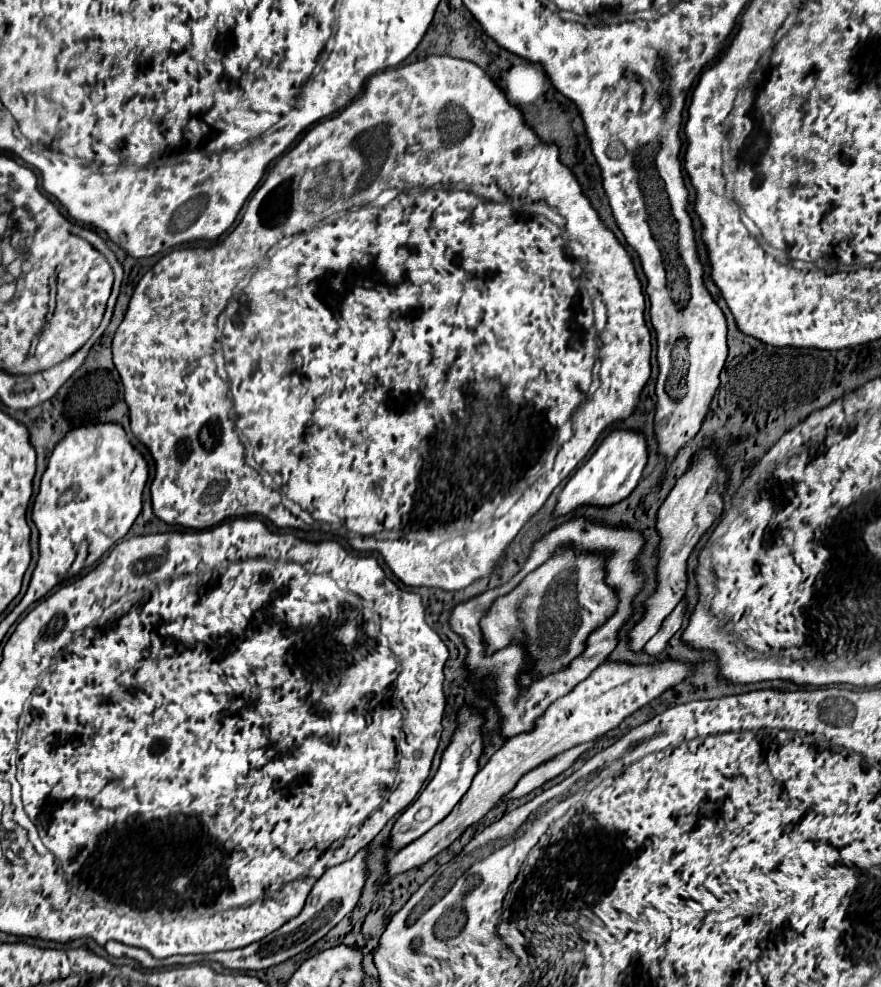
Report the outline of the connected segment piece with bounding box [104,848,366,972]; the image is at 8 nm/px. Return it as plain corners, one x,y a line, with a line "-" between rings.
362,848
354,858
332,866
328,872
324,872
324,876
314,884
312,892
308,894
308,900
304,904
304,908
300,910
298,916
294,916
294,920
288,920
282,928
270,932
264,940
258,940
246,948
240,950
228,950
228,952
214,952
214,954
200,954
200,956
174,956
168,960
154,960
152,956
148,956
146,950
140,948
132,948
132,946
124,946
120,942
108,942
104,948
112,958
122,958
128,956
132,960
136,960
142,968
154,970
154,968
172,968
176,964
192,964
194,962
202,962
202,960
214,960
220,962
222,968
226,970
268,970
272,966
278,966
282,962
286,962
288,958
308,950
314,942
318,942
320,938
324,938
358,902
360,898
360,890
364,886
366,880
366,866
364,866
364,856
366,856
366,848

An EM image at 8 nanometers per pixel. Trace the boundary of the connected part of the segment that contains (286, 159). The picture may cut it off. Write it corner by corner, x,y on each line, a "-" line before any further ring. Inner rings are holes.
428,56
428,58
426,58
426,60
422,60
422,62
414,62
414,64
408,64
408,66
398,66
398,68
390,68
390,70
386,70
386,72
380,72
380,74
374,74
374,76
372,76
372,78
370,78
370,80
368,80
368,84
366,84
366,88
364,88
364,92
362,92
362,96
358,96
358,98
356,98
356,100
354,100
354,102
352,102
352,104
350,104
350,106
346,106
346,108
344,108
344,110
342,110
342,112
340,112
340,114
338,114
338,116
332,116
332,118
326,118
326,120
322,120
322,122
318,122
318,124
316,124
316,126
312,126
312,128
310,128
310,130
308,130
308,132
306,132
306,134
304,134
304,136
302,136
302,140
300,140
300,142
298,142
298,144
296,144
296,146
294,146
294,148
292,148
292,150
290,150
290,152
286,152
286,154
284,154
284,156
280,156
280,158
278,158
278,160
276,160
276,164
274,164
274,166
272,166
272,170
270,170
270,172
268,172
268,176
266,176
266,180
264,180
264,182
262,182
262,186
260,186
260,188
258,188
258,190
256,190
256,192
254,192
254,196
252,196
252,198
250,198
250,202
248,202
248,204
246,204
246,210
244,210
244,214
242,214
242,220
240,220
240,224
238,224
238,226
236,226
236,228
234,228
234,230
232,230
232,232
230,232
230,234
228,234
228,236
226,236
226,238
224,238
224,240
220,240
220,242
216,242
216,244
212,244
212,246
208,246
208,248
178,248
178,250
172,250
172,252
170,252
170,254
166,254
166,256
164,256
164,258
162,258
162,260
160,260
160,262
158,262
158,264
156,264
156,266
154,266
154,268
150,268
150,270
148,270
148,272
146,272
146,274
144,274
144,276
142,276
142,280
140,280
140,282
138,282
138,286
136,286
136,288
134,288
134,294
132,294
132,298
130,298
130,306
128,306
128,310
126,310
126,316
124,316
124,320
122,320
122,324
120,324
120,326
118,326
118,330
116,330
116,334
114,334
114,340
112,340
112,352
114,352
114,364
116,364
116,368
118,368
118,374
120,374
120,378
122,378
122,384
124,384
124,390
126,390
126,392
124,392
124,398
126,398
126,404
128,404
128,408
130,408
130,426
132,426
132,432
134,432
134,434
136,434
136,436
138,436
138,438
140,438
140,440
142,440
142,444
146,444
146,446
148,446
148,450
150,450
150,452
152,452
152,458
154,458
154,460
156,460
156,478
154,478
154,480
152,480
152,486
150,486
150,494
152,494
152,508
154,508
154,514
156,514
156,516
158,516
158,518
160,518
160,520
164,520
164,522
166,522
166,524
180,524
180,526
184,526
184,528
196,528
196,530
204,530
204,528
212,528
212,526
216,526
216,524
220,524
220,522
224,522
224,520
226,520
226,518
240,518
240,516
254,516
254,514
258,514
258,516
266,516
266,518
268,518
268,520
272,520
272,522
274,522
274,524
276,524
276,526
280,526
280,528
302,528
302,530
304,530
304,528
306,528
306,524
304,524
304,522
302,522
302,520
300,520
300,518
298,518
298,516
294,516
294,514
292,514
292,512
290,512
290,510
288,510
288,508
286,508
286,506
284,506
284,504
282,504
282,500
280,500
280,492
274,492
274,490
272,490
272,488
268,488
268,486
264,486
264,484
262,484
262,480
260,480
260,476
258,476
258,474
256,474
256,470
254,470
254,468
250,468
250,466
248,466
248,464
246,464
246,462
244,462
244,460
246,460
246,450
244,450
244,446
242,446
242,444
240,444
240,438
238,438
238,434
236,434
236,430
234,430
234,416
236,416
236,426
240,426
240,428
242,428
242,430
244,430
244,434
246,434
246,436
248,436
248,440
250,440
250,444
252,444
252,446
254,446
254,458
256,458
256,462
258,462
258,464
260,464
260,466
262,466
262,468
264,468
264,470
268,470
268,472
270,472
270,474
272,474
272,478
274,478
274,482
276,482
276,486
278,486
278,488
280,488
280,490
282,490
282,492
284,492
284,494
286,494
286,496
288,496
288,498
292,498
292,500
294,500
294,502
298,502
298,504
300,504
300,506
302,506
302,508
304,508
304,510
306,510
306,512
310,512
310,514
312,514
312,516
314,516
314,520
318,520
318,522
319,522
319,529
320,529
320,530
321,530
321,531
322,531
322,532
323,532
323,533
332,533
332,532
333,532
333,531
340,531
340,530
341,530
341,524
346,524
346,526
348,526
348,530
352,530
352,532
360,532
360,534
362,534
362,536
372,536
372,540
376,540
376,546
378,546
378,552
380,552
380,554
382,554
382,556
384,556
384,560
386,560
386,564
388,564
388,566
390,566
390,570
392,570
392,572
394,572
394,574
396,574
396,576
398,576
398,578
400,578
400,580
402,580
402,582
404,582
404,584
408,584
408,586
434,586
434,588
444,588
444,590
460,590
460,588
464,588
464,586
468,586
468,584
472,584
472,582
474,582
474,580
478,580
478,578
482,578
482,576
488,576
488,574
490,574
490,570
492,570
492,568
494,568
494,562
496,562
496,560
498,560
498,558
500,558
500,556
502,556
502,554
504,554
504,548
506,548
506,546
508,546
508,544
510,544
510,542
512,542
512,538
514,538
514,536
516,536
516,534
518,534
518,530
520,530
520,528
522,528
522,526
524,526
524,524
526,524
526,520
528,520
528,516
532,516
532,514
534,514
534,512
536,512
536,510
540,510
540,508
542,508
542,504
544,504
544,502
546,502
546,498
548,498
548,496
550,496
550,492
552,492
552,490
554,490
554,488
556,488
556,486
558,486
558,484
560,484
560,482
562,482
562,480
564,480
564,478
566,478
566,476
568,476
568,474
570,474
570,472
572,472
572,470
574,470
574,468
576,468
576,466
578,466
578,462
580,462
580,460
582,460
582,458
584,458
584,456
586,456
586,454
588,454
588,452
590,452
590,448
592,448
592,446
594,446
594,442
596,442
596,440
598,440
598,436
600,436
600,434
602,434
602,432
604,432
604,430
606,430
606,428
608,428
608,426
612,426
612,424
618,424
618,422
622,422
622,420
624,420
624,418
628,418
628,416
630,416
630,414
632,414
632,400
634,400
634,404
638,404
638,398
640,398
640,392
642,392
642,388
644,388
644,384
646,384
646,382
648,382
648,378
650,378
650,355
651,355
651,349
652,349
652,347
651,347
651,334
650,334
650,330
649,330
649,329
648,329
648,328
646,328
646,322
644,322
644,294
642,294
642,286
640,286
640,280
634,280
634,276
636,276
636,272
634,272
634,264
632,264
632,258
630,258
630,256
628,256
628,252
626,252
626,250
624,250
624,246
622,246
622,244
618,244
618,240
616,240
616,236
614,236
614,234
613,234
613,233
612,233
612,232
611,232
611,231
610,231
610,230
608,230
608,228
606,228
606,226
604,226
604,224
602,224
602,222
600,222
600,218
598,218
598,214
596,214
596,210
594,210
594,208
592,208
592,206
590,206
590,200
588,200
588,198
586,198
586,196
584,196
584,194
582,194
582,190
580,190
580,184
578,184
578,180
576,180
576,178
574,178
574,174
572,174
572,172
570,172
570,170
568,170
568,168
566,168
566,166
564,166
564,164
562,164
562,162
560,162
560,160
558,160
558,146
554,146
554,144
542,144
542,142
540,142
540,140
538,140
538,138
536,138
536,134
534,134
534,132
532,132
532,130
530,130
530,128
528,128
528,126
526,126
526,124
524,124
524,120
522,120
522,114
520,114
520,110
518,110
518,108
516,108
516,106
512,106
512,104
510,104
510,102
508,102
508,100
506,100
506,96
504,96
504,92
502,92
502,90
500,90
500,88
498,88
498,86
496,86
496,84
494,84
494,82
492,82
492,80
490,80
490,78
488,78
488,76
486,76
486,72
484,72
484,70
480,70
480,68
478,68
478,66
476,66
476,64
472,64
472,62
466,62
466,60
458,60
458,58
450,58
450,56
-
328,162
340,162
340,164
348,164
348,166
350,166
350,174
348,174
348,172
346,172
346,174
344,174
344,172
342,172
342,176
336,176
336,168
328,168
328,172
310,172
310,170
318,170
318,166
322,166
322,164
328,164
-
454,182
462,182
462,184
476,184
476,182
480,182
480,184
484,184
484,186
490,186
490,184
496,184
496,186
498,186
498,188
500,188
500,190
502,190
502,192
504,192
504,194
506,194
506,198
507,198
507,199
508,199
508,200
506,200
506,202
502,202
502,204
494,204
494,202
482,202
482,200
480,200
480,198
476,198
476,196
474,196
474,194
470,194
470,192
468,192
468,190
454,190
454,192
448,192
448,190
444,190
444,188
446,188
446,186
442,186
442,184
454,184
-
416,184
418,184
418,188
420,188
420,192
418,192
418,194
408,194
408,192
409,192
409,190
408,190
408,188
414,188
414,186
416,186
-
512,198
520,198
520,200
524,200
524,202
546,202
546,204
548,204
548,206
552,206
552,208
556,208
556,210
558,210
558,214
560,214
560,216
562,216
562,218
564,218
564,222
566,222
566,224
565,224
565,226
564,226
564,227
561,227
561,226
559,226
559,225
557,225
557,224
555,224
555,223
554,223
554,222
552,222
552,221
551,221
551,220
549,220
549,219
548,219
548,218
544,218
544,216
526,216
526,214
524,214
524,212
518,212
518,210
516,210
516,208
514,208
514,206
512,206
512,201
511,201
511,199
512,199
-
377,200
379,200
379,206
381,206
381,207
384,207
384,208
370,208
370,206
368,206
368,204
373,204
373,203
375,203
375,202
376,202
376,201
377,201
-
310,230
312,230
312,232
308,232
308,234
300,234
300,238
298,238
298,240
294,240
294,242
292,242
292,244
290,244
290,246
286,246
286,248
282,248
282,250
278,250
278,252
276,252
276,254
274,254
274,256
272,256
272,258
268,258
268,260
266,260
266,262
262,262
262,264
260,264
260,260
264,260
264,252
268,252
268,250
270,250
270,248
272,248
272,246
274,246
274,244
276,244
276,242
278,242
278,240
282,240
282,238
284,238
284,236
291,236
291,235
294,235
294,234
298,234
298,233
302,233
302,232
307,232
307,231
310,231
-
256,264
260,264
260,266
258,266
258,272
256,272
256,274
254,274
254,276
252,276
252,278
250,278
250,282
248,282
248,284
246,284
246,286
244,286
244,288
242,288
242,290
240,290
240,292
238,292
238,298
236,298
236,300
232,300
232,302
230,302
230,304
228,304
228,308
226,308
226,310
224,310
224,306
226,306
226,302
228,302
228,300
230,300
230,298
232,298
232,294
234,294
234,288
236,288
236,286
238,286
238,284
236,284
236,280
242,280
242,278
244,278
244,276
246,276
246,274
248,274
248,272
250,272
250,270
252,270
252,268
256,268
-
584,290
587,290
587,291
588,291
588,292
589,292
589,293
590,293
590,295
591,295
591,299
592,299
592,291
593,291
593,293
597,293
597,292
598,292
598,296
600,296
600,298
602,298
602,302
604,302
604,306
606,306
606,312
608,312
608,324
606,324
606,328
604,328
604,330
602,330
602,334
600,334
600,338
602,338
602,346
600,346
600,349
599,349
599,347
598,347
598,346
597,346
597,345
596,345
596,344
594,344
594,338
592,338
592,336
594,336
594,328
592,328
592,304
590,304
590,298
588,298
588,292
584,292
-
222,310
224,310
224,314
226,314
226,326
224,326
224,332
222,332
222,338
220,338
220,342
222,342
222,346
224,346
224,358
226,358
226,370
228,370
228,376
230,376
230,394
232,394
232,402
234,402
234,416
232,416
232,404
228,404
228,384
226,384
226,382
224,382
224,380
222,380
222,378
220,378
220,376
218,376
218,372
216,372
216,362
214,362
214,346
216,346
216,344
218,344
218,336
216,336
216,330
218,330
218,316
220,316
220,314
222,314
-
599,353
600,353
600,360
602,360
602,368
600,368
600,388
598,388
598,390
596,390
596,392
594,392
594,394
592,394
592,396
590,396
590,398
586,398
586,400
584,400
584,404
580,404
580,402
582,402
582,401
583,401
583,399
585,399
585,397
586,397
586,393
587,393
587,392
588,392
588,390
589,390
589,387
590,387
590,384
591,384
591,382
592,382
592,377
591,377
591,370
592,370
592,367
593,367
593,365
594,365
594,363
595,363
595,361
596,361
596,359
598,359
598,358
599,358
-
480,372
492,372
492,376
500,376
500,380
496,380
496,382
494,382
494,384
496,384
496,386
494,386
494,384
492,384
492,392
490,392
490,394
484,394
484,396
482,396
482,402
476,402
476,404
474,404
474,406
472,406
472,380
476,380
476,376
480,376
-
516,404
532,404
532,408
516,408
-
570,418
572,418
572,430
574,430
574,434
572,434
572,438
570,438
570,440
568,440
568,441
567,441
567,442
566,442
566,443
564,443
564,444
560,444
560,443
559,443
559,441
558,441
558,436
557,436
557,435
559,435
559,434
558,434
558,432
557,432
557,433
556,433
556,434
555,434
555,441
554,441
554,438
553,438
553,439
552,439
552,436
554,436
554,432
556,432
556,430
558,430
558,428
560,428
560,426
562,426
562,424
564,424
564,422
566,422
566,420
570,420
-
498,420
504,420
504,422
502,422
502,424
500,424
500,428
498,428
498,432
500,432
500,438
498,438
498,442
496,442
496,438
494,438
494,436
496,436
496,434
488,434
488,432
486,432
486,430
482,430
482,426
484,426
484,424
490,424
490,422
492,422
492,424
498,424
-
448,428
452,428
452,436
454,436
454,438
458,438
458,442
456,442
456,446
458,446
458,450
454,450
454,452
460,452
460,456
466,456
466,454
468,454
468,458
460,458
460,460
458,460
458,458
456,458
456,460
452,460
452,464
440,464
440,468
442,468
442,472
444,472
444,474
442,474
442,476
440,476
440,468
438,468
438,464
436,464
436,456
440,456
440,452
444,452
444,448
448,448
448,444
444,444
444,434
446,434
446,436
448,436
-
202,430
210,430
210,432
208,432
208,434
210,434
210,436
212,436
212,438
214,438
214,440
212,440
212,442
210,442
210,446
206,446
206,444
204,444
204,442
202,442
202,438
200,438
200,434
202,434
-
544,448
545,448
545,455
546,455
546,464
545,464
545,466
544,466
544,468
543,468
543,469
542,469
542,470
541,470
541,471
538,471
538,463
536,463
536,464
535,464
535,465
534,465
534,466
532,466
532,464
534,464
534,462
536,462
536,460
538,460
538,458
540,458
540,454
542,454
542,450
544,450
-
498,458
500,458
500,462
502,462
502,476
504,476
504,472
506,472
506,476
508,476
508,480
506,480
506,482
508,482
508,484
506,484
506,486
504,486
504,488
508,488
508,490
507,490
507,491
506,491
506,492
501,492
501,491
500,491
500,492
499,492
499,493
498,493
498,494
497,494
497,495
496,495
496,496
495,496
495,497
494,497
494,494
496,494
496,492
494,492
494,490
496,490
496,488
492,488
492,492
490,492
490,501
485,501
485,502
474,502
474,504
472,504
472,494
474,494
474,490
482,490
482,488
486,488
486,486
492,486
492,484
490,484
490,482
492,482
492,480
490,480
490,476
494,476
494,472
492,472
492,474
490,474
490,472
488,472
488,470
498,470
498,468
500,468
500,466
498,466
-
539,472
540,472
540,473
544,473
544,474
543,474
543,475
544,475
544,476
543,476
543,477
541,477
541,478
539,478
539,479
538,479
538,480
536,480
536,481
534,481
534,473
539,473
-
430,534
434,534
434,536
436,536
436,534
440,534
440,539
450,539
450,540
446,540
446,542
442,542
442,544
440,544
440,546
438,546
438,548
434,548
434,550
428,550
428,546
426,546
426,544
424,544
424,542
418,542
418,540
424,540
424,538
426,538
426,536
430,536

